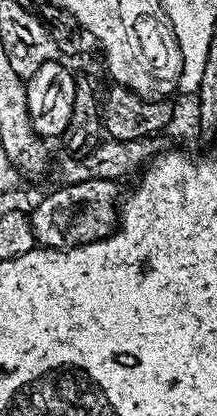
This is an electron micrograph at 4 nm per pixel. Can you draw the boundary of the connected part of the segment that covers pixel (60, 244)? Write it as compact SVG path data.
M92 179L84 180L83 183L59 185L58 190L44 195L35 204L34 211L29 211L28 214L35 243L47 250L70 250L73 246L83 246L89 242L99 242L101 238L110 237L120 222L120 194L118 198L118 187L120 186L117 181Z

